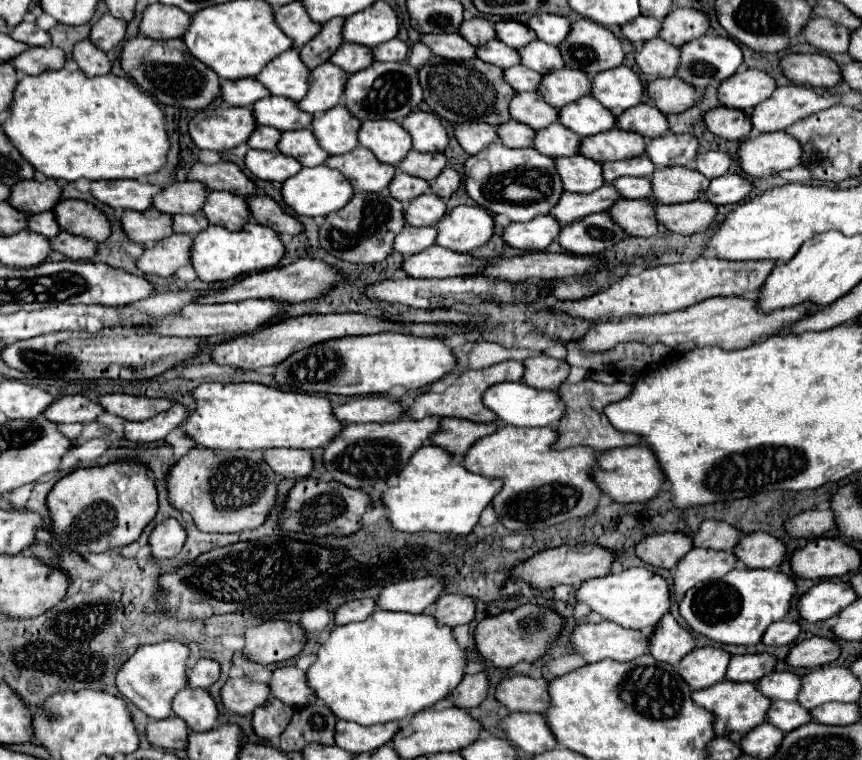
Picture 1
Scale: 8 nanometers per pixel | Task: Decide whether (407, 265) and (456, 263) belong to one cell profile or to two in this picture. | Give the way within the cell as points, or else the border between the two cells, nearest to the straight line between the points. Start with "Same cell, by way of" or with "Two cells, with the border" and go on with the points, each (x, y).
Same cell, by way of (419, 268)

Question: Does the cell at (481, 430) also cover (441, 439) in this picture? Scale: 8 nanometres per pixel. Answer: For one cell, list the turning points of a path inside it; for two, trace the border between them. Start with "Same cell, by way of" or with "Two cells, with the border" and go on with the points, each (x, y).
Same cell, by way of (461, 440)

